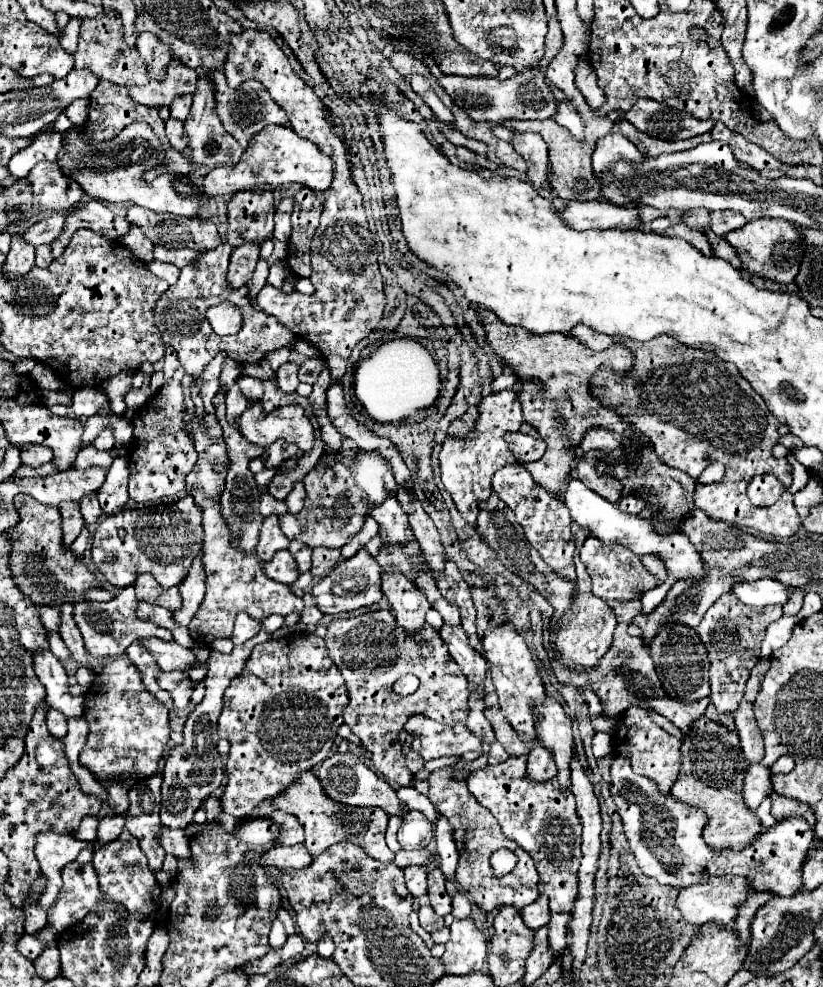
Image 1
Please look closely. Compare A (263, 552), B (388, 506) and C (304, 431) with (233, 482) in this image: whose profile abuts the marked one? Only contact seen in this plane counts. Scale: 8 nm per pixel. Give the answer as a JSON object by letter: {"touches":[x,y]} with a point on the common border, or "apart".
{"A":{"touches":[258,535]},"B":"apart","C":{"touches":[248,439]}}

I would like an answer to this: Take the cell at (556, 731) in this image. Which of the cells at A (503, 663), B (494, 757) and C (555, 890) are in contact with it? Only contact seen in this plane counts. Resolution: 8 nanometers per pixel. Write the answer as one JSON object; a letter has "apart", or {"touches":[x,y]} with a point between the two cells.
{"A":{"touches":[536,718]},"B":"apart","C":{"touches":[561,788]}}

